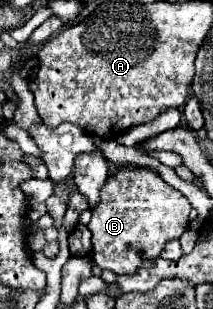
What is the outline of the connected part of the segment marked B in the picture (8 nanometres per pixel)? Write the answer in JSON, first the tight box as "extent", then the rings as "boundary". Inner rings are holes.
{"extent":[88,167,192,273],"boundary":[[[122,167],[116,173],[112,173],[106,181],[106,187],[102,187],[100,201],[92,209],[92,221],[88,223],[88,229],[92,231],[92,249],[94,249],[94,263],[100,269],[110,269],[114,273],[134,273],[144,259],[156,259],[166,241],[182,237],[182,233],[188,229],[188,215],[192,207],[188,199],[170,187],[158,173],[154,173],[148,167]]]}

